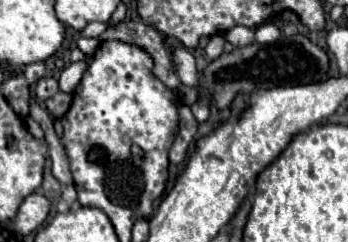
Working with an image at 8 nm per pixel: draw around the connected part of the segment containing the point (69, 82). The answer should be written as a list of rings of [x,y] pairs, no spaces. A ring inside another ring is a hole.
[[[82,60],[82,62],[74,62],[74,64],[66,66],[66,68],[62,70],[62,74],[60,74],[60,80],[58,80],[60,90],[62,90],[62,92],[72,94],[72,92],[74,92],[74,88],[80,84],[82,74],[84,74],[84,70],[86,70],[86,68],[88,68],[86,60]]]

